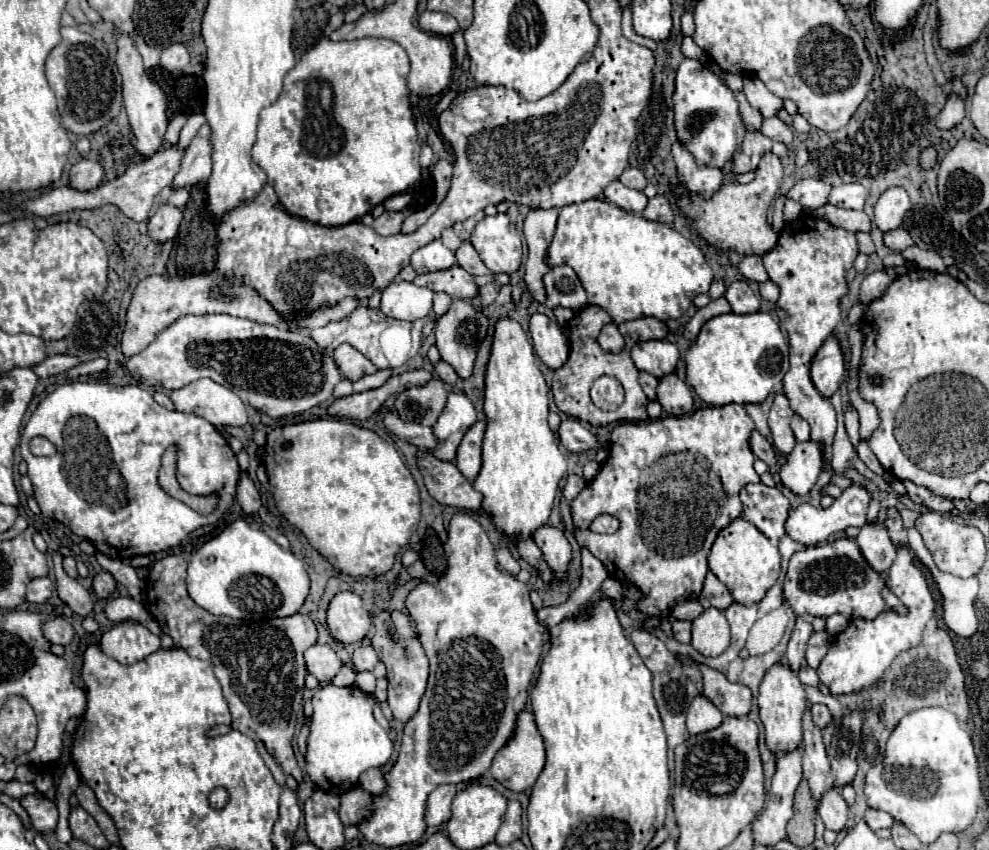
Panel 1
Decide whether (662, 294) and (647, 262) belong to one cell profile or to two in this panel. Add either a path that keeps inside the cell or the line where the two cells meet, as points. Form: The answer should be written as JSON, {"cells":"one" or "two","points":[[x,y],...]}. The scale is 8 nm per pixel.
{"cells":"one","points":[[659,285]]}

